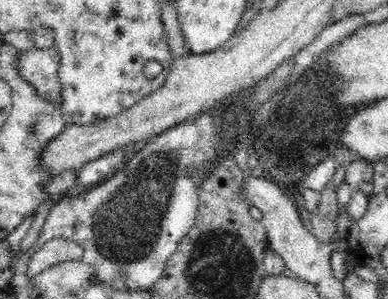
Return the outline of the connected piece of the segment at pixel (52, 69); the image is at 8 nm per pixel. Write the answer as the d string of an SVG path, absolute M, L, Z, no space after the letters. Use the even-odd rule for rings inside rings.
M55 45L45 48L33 48L31 51L20 52L17 59L17 70L28 82L33 84L37 93L49 103L61 106L61 86L59 85L59 50Z

